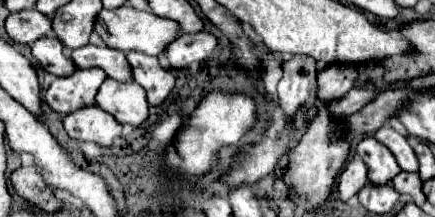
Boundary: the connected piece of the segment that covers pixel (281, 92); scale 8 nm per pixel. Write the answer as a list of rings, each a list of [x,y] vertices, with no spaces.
[[[309,56],[289,58],[283,64],[283,76],[281,76],[279,86],[277,86],[277,96],[279,96],[281,108],[285,110],[285,118],[293,118],[297,108],[303,104],[307,104],[311,108],[313,102],[317,100],[317,64],[315,64],[315,60]]]

